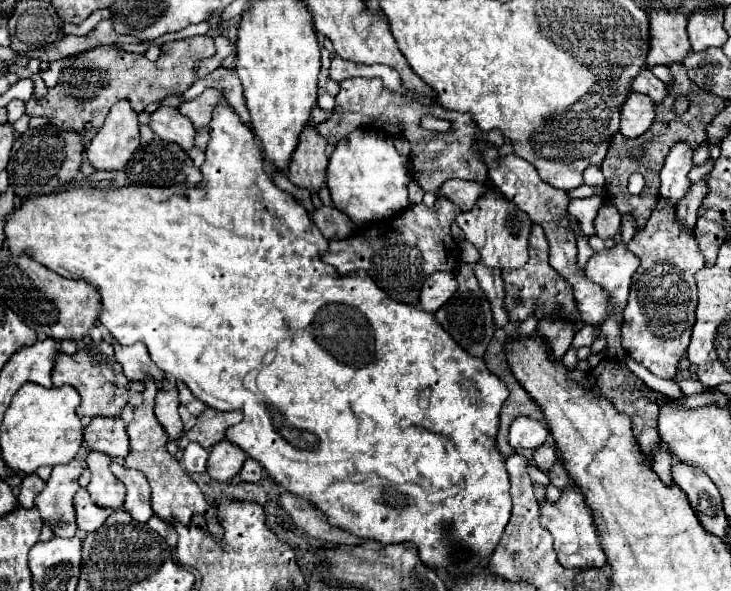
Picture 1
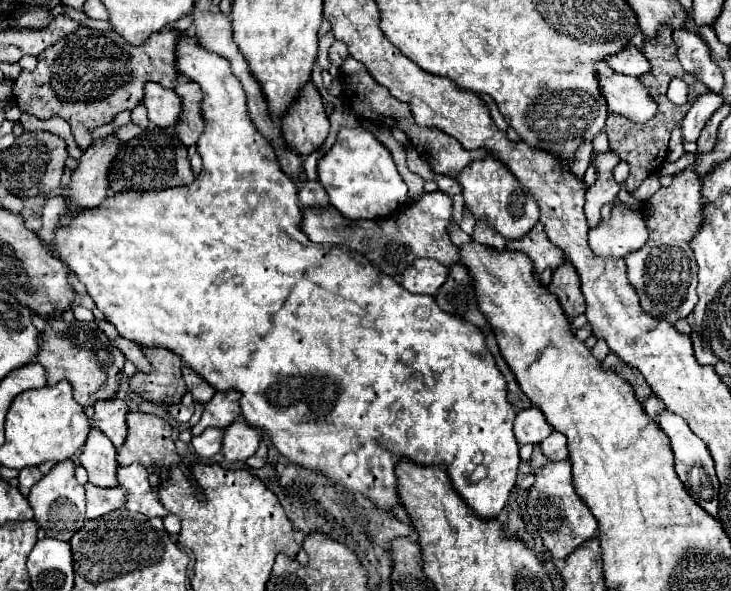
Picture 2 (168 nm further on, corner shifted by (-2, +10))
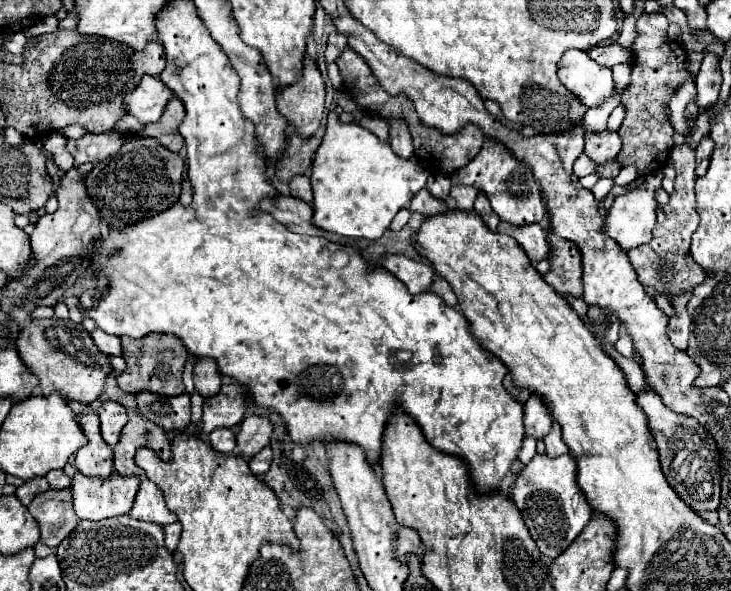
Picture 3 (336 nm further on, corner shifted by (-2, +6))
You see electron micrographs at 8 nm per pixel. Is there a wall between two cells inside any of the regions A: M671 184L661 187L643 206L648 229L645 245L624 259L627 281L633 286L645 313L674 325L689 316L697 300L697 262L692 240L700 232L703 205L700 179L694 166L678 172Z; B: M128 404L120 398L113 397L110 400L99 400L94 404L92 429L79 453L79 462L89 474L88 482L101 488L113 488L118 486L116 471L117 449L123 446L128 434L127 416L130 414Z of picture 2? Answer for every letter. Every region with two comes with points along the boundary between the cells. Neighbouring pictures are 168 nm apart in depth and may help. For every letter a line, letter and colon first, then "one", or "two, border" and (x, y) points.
A: one
B: two, border (92, 427), (96, 427), (116, 449)

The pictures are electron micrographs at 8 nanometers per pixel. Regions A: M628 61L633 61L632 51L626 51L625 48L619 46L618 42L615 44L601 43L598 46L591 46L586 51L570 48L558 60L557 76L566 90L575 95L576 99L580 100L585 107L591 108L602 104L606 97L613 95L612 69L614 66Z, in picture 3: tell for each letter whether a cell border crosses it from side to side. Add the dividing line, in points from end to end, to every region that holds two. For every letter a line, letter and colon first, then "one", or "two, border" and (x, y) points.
A: two, border (586, 51), (585, 53), (590, 58), (611, 69)

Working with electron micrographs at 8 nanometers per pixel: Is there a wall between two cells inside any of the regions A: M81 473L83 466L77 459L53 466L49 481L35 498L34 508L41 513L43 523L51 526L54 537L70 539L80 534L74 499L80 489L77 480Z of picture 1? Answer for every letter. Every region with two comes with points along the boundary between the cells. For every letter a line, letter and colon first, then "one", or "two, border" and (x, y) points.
A: one

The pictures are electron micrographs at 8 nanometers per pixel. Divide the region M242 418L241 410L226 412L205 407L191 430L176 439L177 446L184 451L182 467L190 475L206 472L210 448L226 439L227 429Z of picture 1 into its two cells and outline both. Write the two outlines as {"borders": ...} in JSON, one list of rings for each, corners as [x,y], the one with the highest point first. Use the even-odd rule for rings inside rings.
{"borders":[[[[205,407],[203,413],[196,417],[196,423],[191,430],[187,430],[177,440],[177,446],[185,451],[191,442],[197,442],[200,446],[210,451],[217,442],[226,439],[227,429],[235,426],[243,418],[241,410],[230,412],[215,410]]],[[[191,442],[185,448],[181,465],[190,474],[204,473],[207,470],[209,451],[197,442]]]]}

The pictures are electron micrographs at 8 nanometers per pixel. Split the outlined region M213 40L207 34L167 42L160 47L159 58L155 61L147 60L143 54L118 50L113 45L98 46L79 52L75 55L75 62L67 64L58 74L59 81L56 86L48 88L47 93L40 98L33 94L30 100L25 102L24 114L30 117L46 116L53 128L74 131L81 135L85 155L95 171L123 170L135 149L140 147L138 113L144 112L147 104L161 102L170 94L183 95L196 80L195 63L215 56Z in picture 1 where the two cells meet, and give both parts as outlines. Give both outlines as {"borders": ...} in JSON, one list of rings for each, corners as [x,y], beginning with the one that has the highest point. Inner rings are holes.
{"borders":[[[[207,34],[167,42],[160,47],[159,58],[155,61],[147,60],[143,54],[133,54],[121,49],[118,50],[113,45],[98,46],[97,48],[79,52],[75,55],[75,62],[67,64],[58,74],[59,81],[56,86],[48,88],[47,93],[40,98],[33,94],[30,100],[25,102],[24,114],[30,117],[46,116],[49,118],[48,122],[53,128],[76,132],[76,134],[81,135],[82,146],[86,150],[91,143],[91,139],[105,123],[109,109],[117,102],[128,100],[133,111],[139,113],[144,112],[143,110],[147,104],[161,102],[170,94],[183,95],[196,80],[195,63],[215,56],[216,50],[213,40]]],[[[121,100],[109,109],[105,123],[85,150],[95,171],[125,169],[135,149],[140,147],[137,117],[128,100]]]]}

